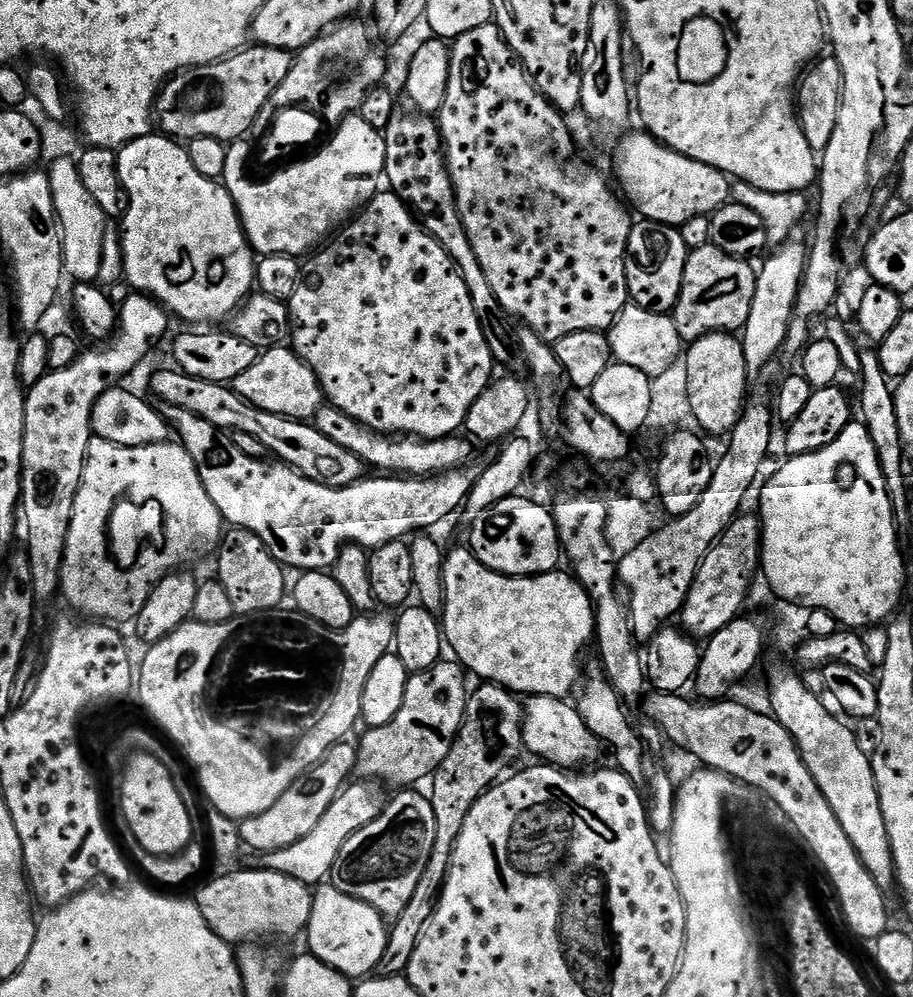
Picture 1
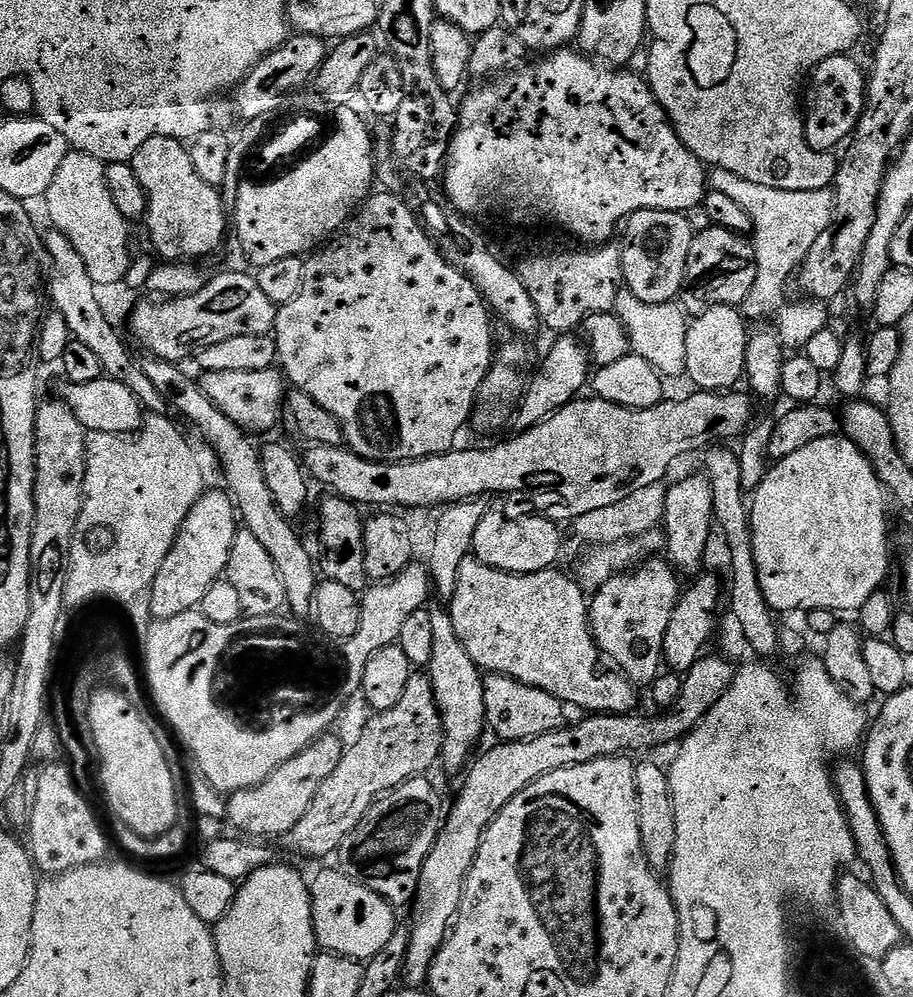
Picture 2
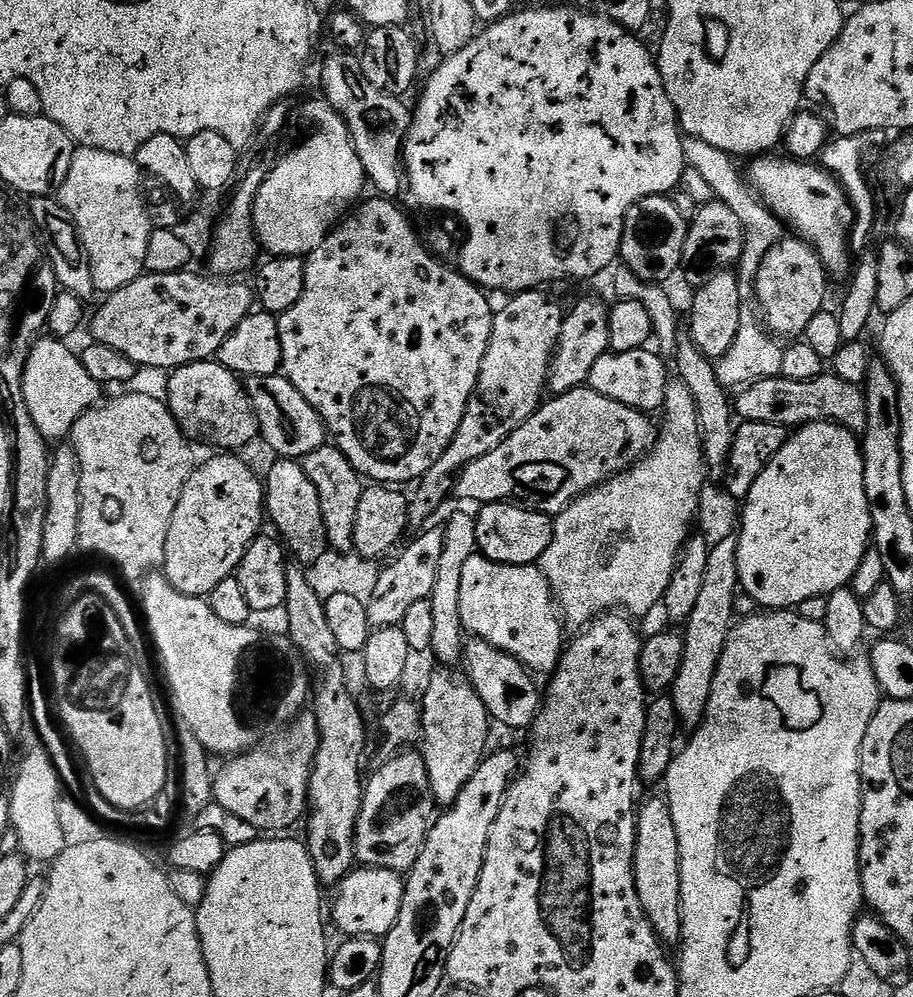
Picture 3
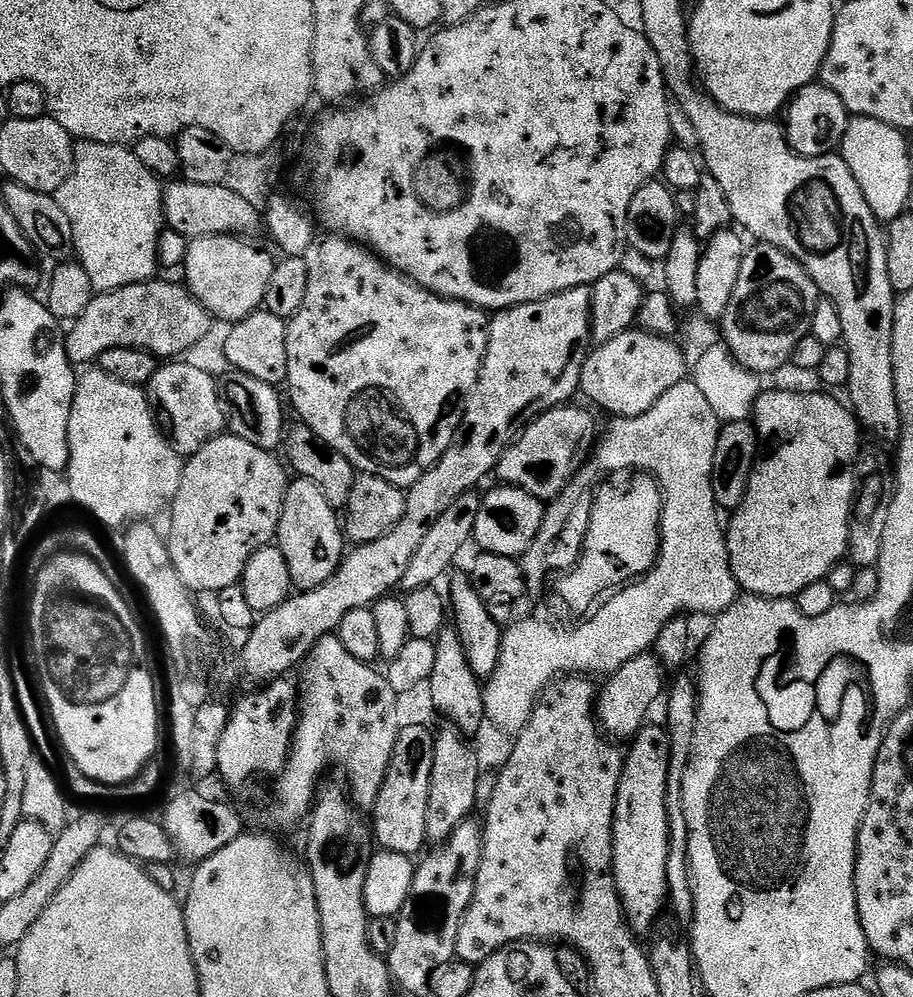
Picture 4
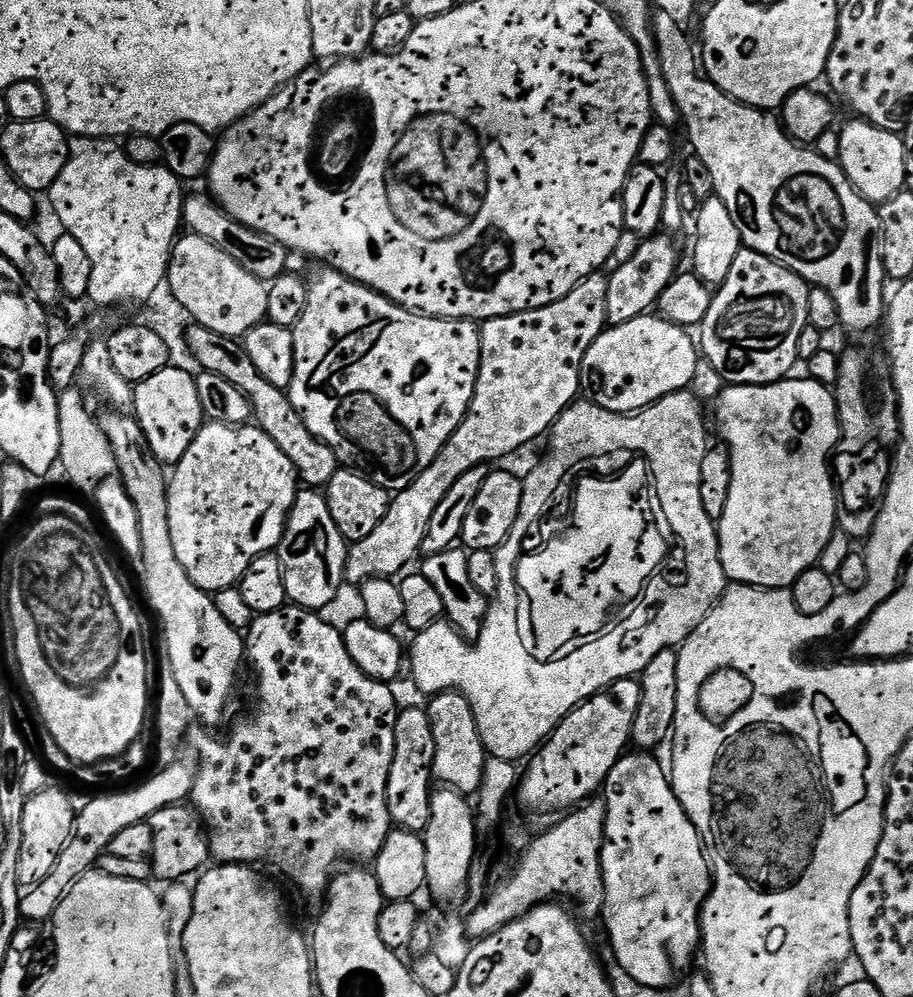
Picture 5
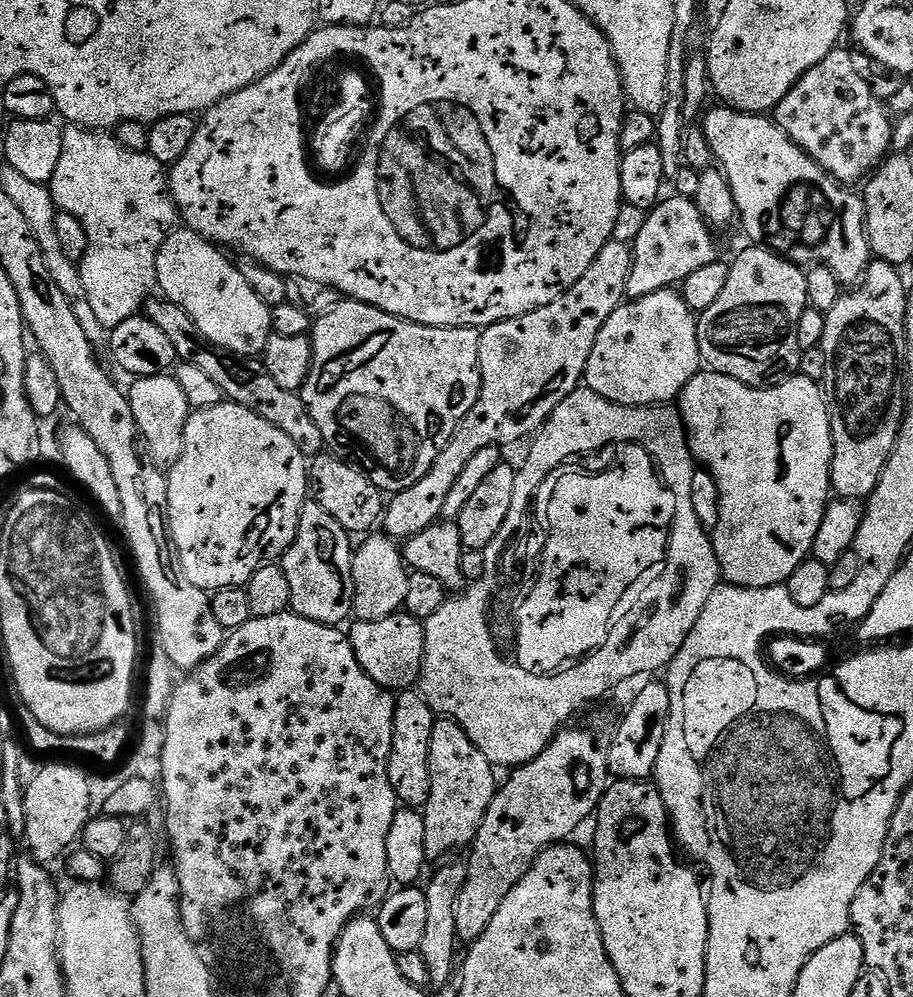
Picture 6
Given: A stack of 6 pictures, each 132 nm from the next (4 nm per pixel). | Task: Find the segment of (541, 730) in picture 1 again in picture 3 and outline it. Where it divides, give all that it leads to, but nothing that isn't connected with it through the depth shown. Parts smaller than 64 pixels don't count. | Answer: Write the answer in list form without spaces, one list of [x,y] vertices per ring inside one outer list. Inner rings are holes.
[[[469,639],[462,649],[462,668],[472,689],[482,698],[489,717],[508,728],[531,729],[540,713],[542,692],[532,679],[533,673],[518,663],[510,654],[490,646],[485,640]]]

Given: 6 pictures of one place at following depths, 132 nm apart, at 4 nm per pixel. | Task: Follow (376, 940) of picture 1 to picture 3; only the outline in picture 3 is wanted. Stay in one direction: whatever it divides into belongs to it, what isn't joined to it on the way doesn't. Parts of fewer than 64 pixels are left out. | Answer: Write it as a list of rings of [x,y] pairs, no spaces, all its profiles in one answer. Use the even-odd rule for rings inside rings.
[[[357,867],[348,873],[345,880],[341,880],[335,889],[336,901],[330,904],[330,920],[337,924],[344,931],[345,937],[349,936],[375,936],[383,938],[388,931],[398,922],[398,910],[402,910],[402,898],[404,897],[405,877],[398,872],[382,870],[381,868]]]

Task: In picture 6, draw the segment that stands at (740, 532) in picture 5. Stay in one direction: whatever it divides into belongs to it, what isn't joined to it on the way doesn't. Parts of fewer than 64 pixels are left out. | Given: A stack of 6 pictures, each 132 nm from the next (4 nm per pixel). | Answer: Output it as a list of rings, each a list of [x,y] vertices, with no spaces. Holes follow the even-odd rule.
[[[701,370],[681,390],[678,397],[678,411],[684,423],[684,432],[688,436],[688,448],[692,451],[693,461],[712,473],[718,482],[720,495],[720,513],[718,526],[711,529],[714,554],[720,563],[721,577],[727,583],[736,584],[739,588],[778,588],[787,585],[790,574],[798,570],[803,560],[812,555],[814,538],[818,538],[818,526],[822,526],[824,509],[830,503],[832,486],[832,416],[828,413],[828,398],[823,387],[815,380],[807,380],[799,374],[791,380],[783,380],[781,384],[773,384],[767,388],[752,388],[749,384],[738,382],[721,372]]]

